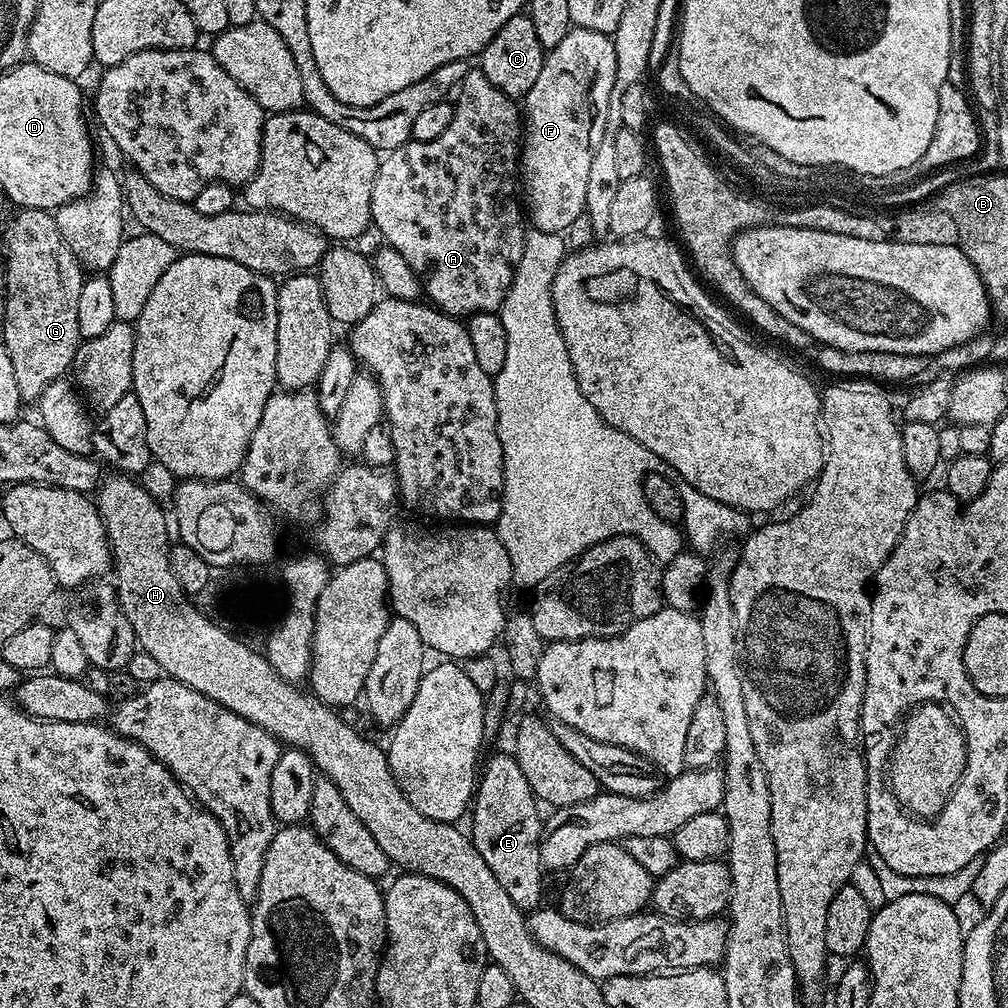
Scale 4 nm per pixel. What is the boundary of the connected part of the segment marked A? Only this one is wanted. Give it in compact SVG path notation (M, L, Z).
M470 70L466 74L463 84L458 89L458 97L460 101L455 101L454 104L454 118L450 118L450 126L446 126L445 132L443 132L439 138L434 138L434 142L418 142L417 140L409 140L408 143L404 144L401 148L395 148L393 152L387 153L380 161L380 169L376 172L374 178L374 190L372 191L372 223L378 226L378 230L382 230L384 235L384 243L392 247L398 253L402 254L403 258L408 263L409 267L416 272L417 276L423 283L423 291L426 293L427 299L431 301L435 307L439 308L441 312L448 313L449 316L457 318L469 318L478 312L495 313L499 309L501 302L506 298L506 294L510 290L512 285L512 279L516 273L516 264L522 258L522 250L524 249L524 238L526 235L526 227L524 228L524 222L526 226L526 216L522 211L522 200L518 195L518 161L521 159L521 145L522 145L522 112L518 107L516 109L517 101L513 97L508 96L502 90L498 90L498 86L494 86L490 82L490 78L486 78L486 74L479 70Z

